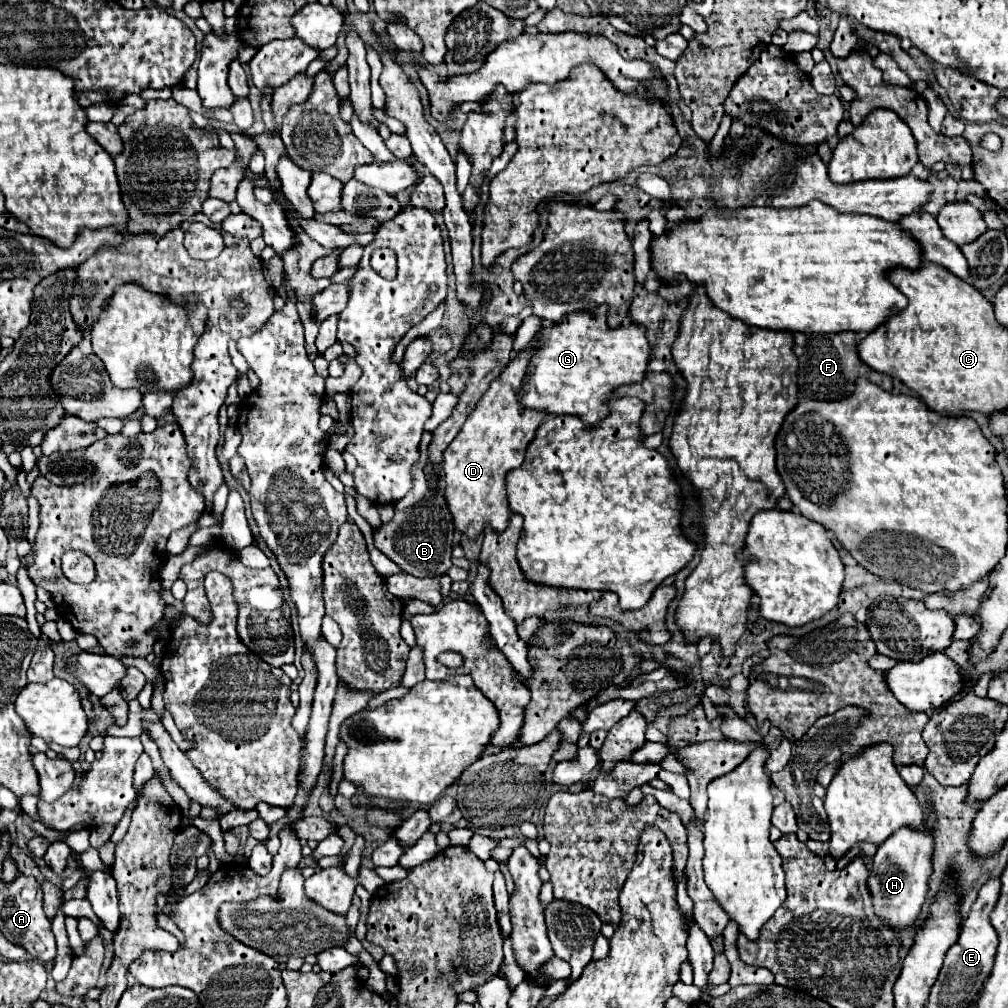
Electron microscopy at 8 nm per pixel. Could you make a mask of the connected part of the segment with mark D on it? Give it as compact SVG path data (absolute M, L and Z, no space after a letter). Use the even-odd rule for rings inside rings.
M531 346L519 352L491 382L475 410L467 416L461 432L443 452L443 494L447 508L453 516L455 528L463 530L469 540L475 540L487 526L495 528L495 532L503 532L503 528L507 528L511 512L507 508L505 474L523 462L525 448L545 418L545 412L525 410L517 402L517 392L521 388L527 362L533 354L529 348Z

